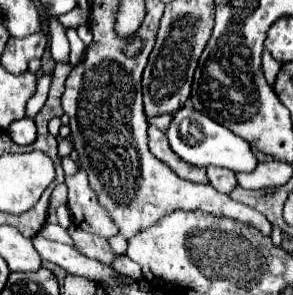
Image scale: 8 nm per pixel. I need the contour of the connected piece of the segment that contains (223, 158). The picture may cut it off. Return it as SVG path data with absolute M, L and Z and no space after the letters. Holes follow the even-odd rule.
M190 107L178 109L166 135L168 135L170 147L174 149L174 153L192 165L198 165L198 167L216 165L216 167L226 167L234 173L238 173L238 171L250 173L256 169L256 155L248 147L248 141L234 135L230 129L224 129L220 123L198 113L196 109L190 109ZM192 127L194 127L194 131L192 131Z

